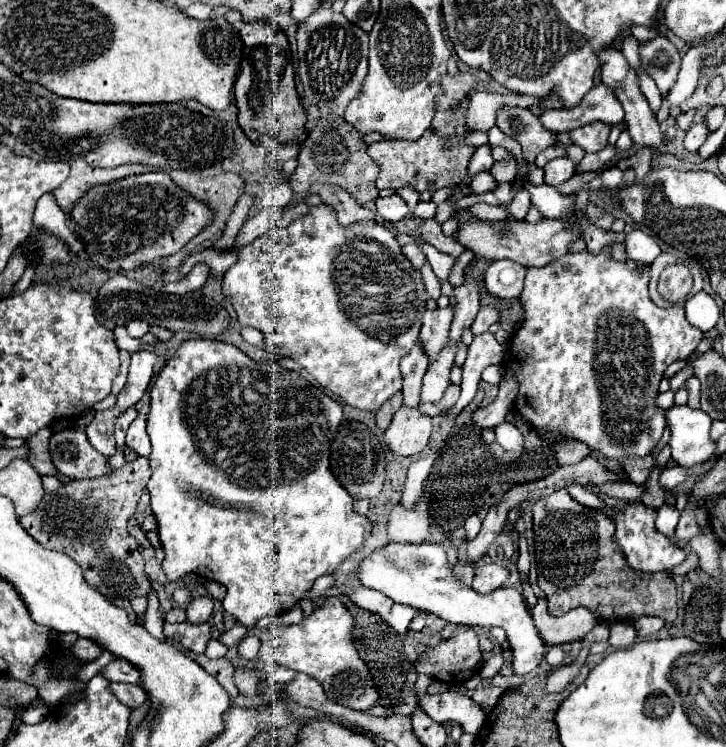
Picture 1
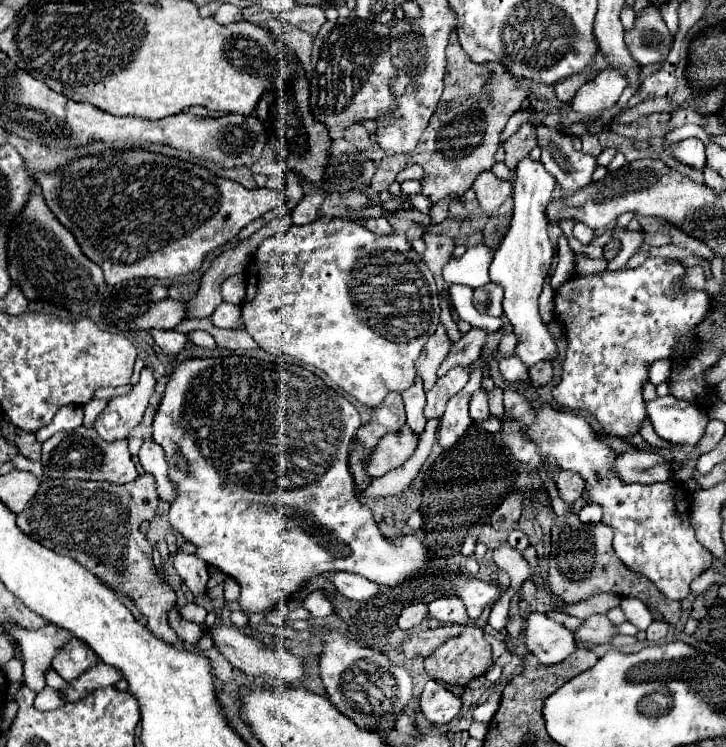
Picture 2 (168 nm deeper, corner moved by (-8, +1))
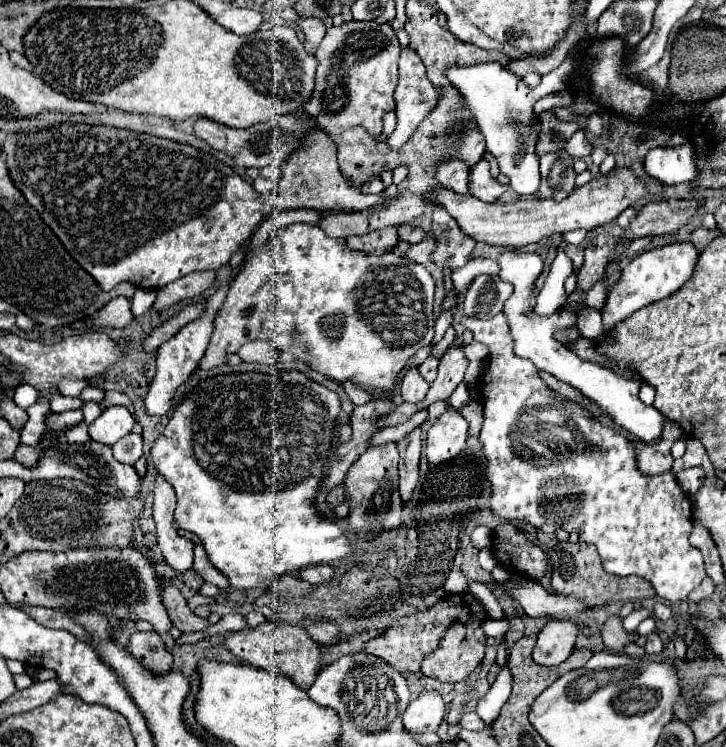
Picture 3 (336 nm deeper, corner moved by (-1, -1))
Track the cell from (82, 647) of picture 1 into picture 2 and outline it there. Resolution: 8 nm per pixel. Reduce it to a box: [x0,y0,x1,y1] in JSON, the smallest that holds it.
[52,638,98,680]

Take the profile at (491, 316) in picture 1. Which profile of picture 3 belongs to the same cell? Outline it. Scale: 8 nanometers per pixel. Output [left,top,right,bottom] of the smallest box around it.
[419,356,437,382]

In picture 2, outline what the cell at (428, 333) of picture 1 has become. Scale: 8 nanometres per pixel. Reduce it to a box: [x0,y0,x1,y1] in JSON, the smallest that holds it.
[416,324,452,390]

